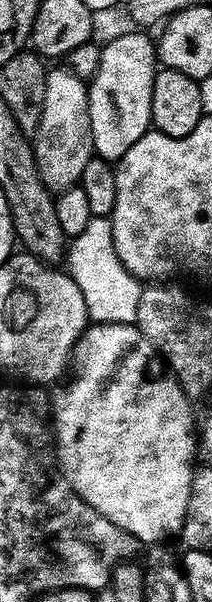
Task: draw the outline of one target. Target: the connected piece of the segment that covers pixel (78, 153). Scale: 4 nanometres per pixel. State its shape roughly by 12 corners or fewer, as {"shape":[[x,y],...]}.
{"shape":[[47,72],[33,136],[43,184],[76,186],[95,150],[88,84]]}

